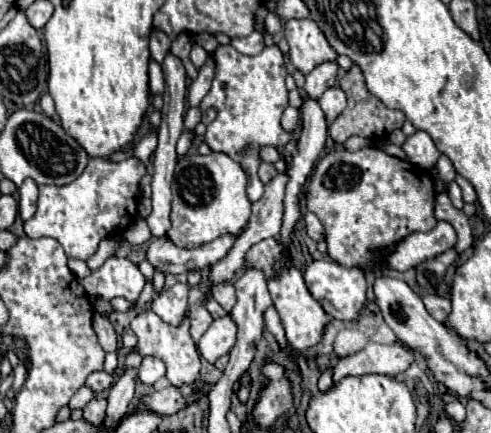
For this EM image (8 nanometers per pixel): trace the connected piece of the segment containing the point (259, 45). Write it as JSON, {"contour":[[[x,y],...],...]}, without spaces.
{"contour":[[[254,30],[254,34],[250,34],[246,38],[232,38],[230,44],[236,46],[236,50],[240,54],[246,54],[246,56],[254,56],[254,54],[260,54],[264,50],[264,38],[258,30]]]}

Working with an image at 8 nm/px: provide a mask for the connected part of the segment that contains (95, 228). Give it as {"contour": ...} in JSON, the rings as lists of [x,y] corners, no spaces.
{"contour":[[[90,158],[86,170],[66,186],[40,186],[36,214],[24,222],[24,232],[28,238],[54,238],[62,244],[68,258],[90,258],[102,238],[118,234],[138,216],[138,182],[146,174],[146,166],[138,158],[128,158],[122,162],[108,162],[104,158]]]}

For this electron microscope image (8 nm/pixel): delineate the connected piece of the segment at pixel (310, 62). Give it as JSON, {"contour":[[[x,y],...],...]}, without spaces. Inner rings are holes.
{"contour":[[[312,18],[288,20],[284,34],[290,46],[290,60],[304,76],[312,72],[312,68],[324,62],[336,62],[338,58]]]}

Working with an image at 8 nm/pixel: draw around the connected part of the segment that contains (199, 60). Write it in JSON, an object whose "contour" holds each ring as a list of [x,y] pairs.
{"contour":[[[192,44],[192,52],[190,52],[190,60],[192,60],[192,64],[194,64],[196,68],[200,68],[200,66],[206,62],[206,58],[208,58],[208,52],[206,52],[202,46]]]}

